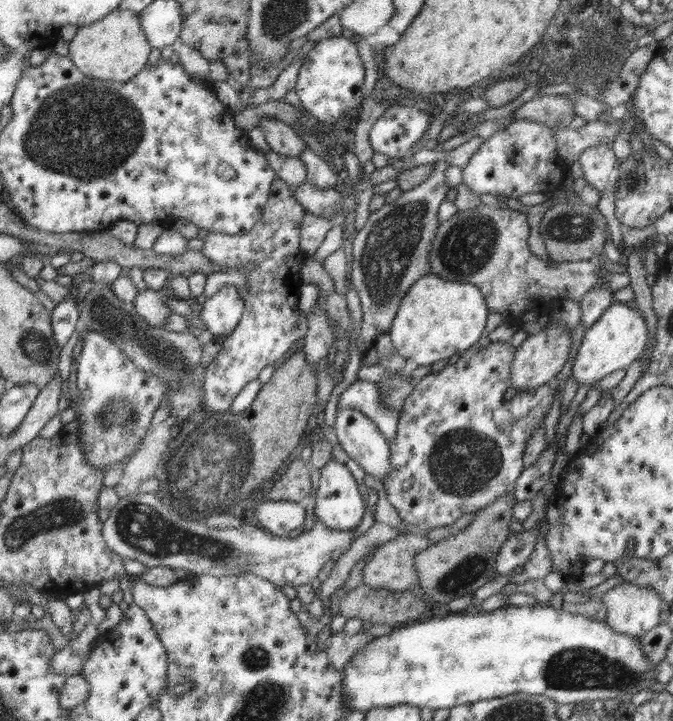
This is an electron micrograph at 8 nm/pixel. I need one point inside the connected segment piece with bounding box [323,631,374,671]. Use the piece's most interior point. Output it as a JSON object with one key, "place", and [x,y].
{"place":[340,647]}

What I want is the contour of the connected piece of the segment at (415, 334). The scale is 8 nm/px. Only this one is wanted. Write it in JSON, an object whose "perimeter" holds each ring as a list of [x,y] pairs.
{"perimeter":[[[426,274],[408,289],[394,317],[391,341],[395,352],[407,358],[413,367],[430,366],[461,354],[486,333],[489,311],[484,295],[473,284]]]}

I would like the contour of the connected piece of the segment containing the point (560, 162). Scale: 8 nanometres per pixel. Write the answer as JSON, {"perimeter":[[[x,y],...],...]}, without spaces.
{"perimeter":[[[517,119],[508,128],[498,130],[487,139],[463,168],[462,182],[474,194],[492,194],[518,199],[529,192],[556,195],[565,186],[568,164],[557,153],[552,129],[537,122]]]}

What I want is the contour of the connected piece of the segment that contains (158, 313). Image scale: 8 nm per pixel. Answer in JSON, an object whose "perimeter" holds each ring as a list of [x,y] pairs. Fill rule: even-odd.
{"perimeter":[[[164,288],[164,291],[152,289],[137,291],[137,297],[133,302],[136,314],[139,314],[150,326],[163,327],[172,313],[166,305],[167,294],[170,295],[167,288]]]}

